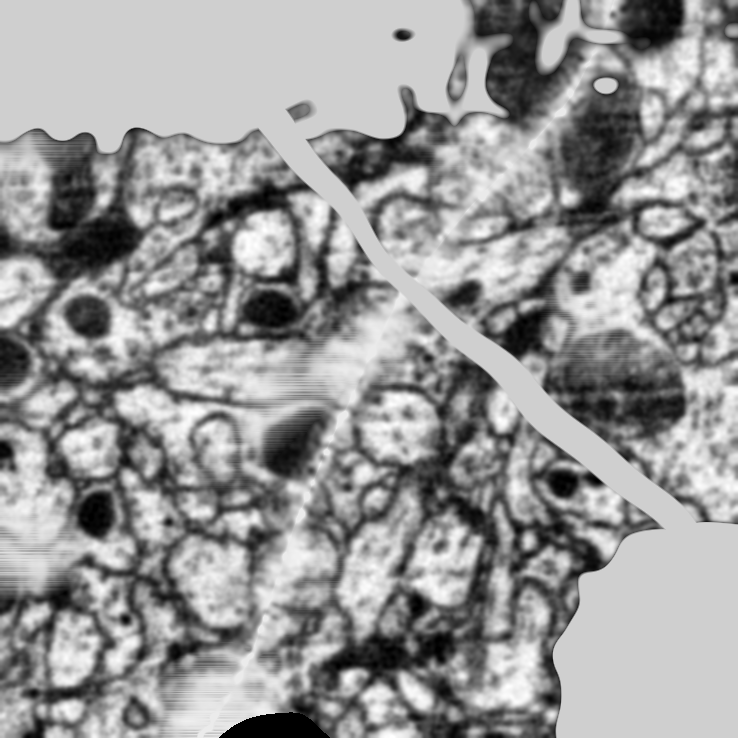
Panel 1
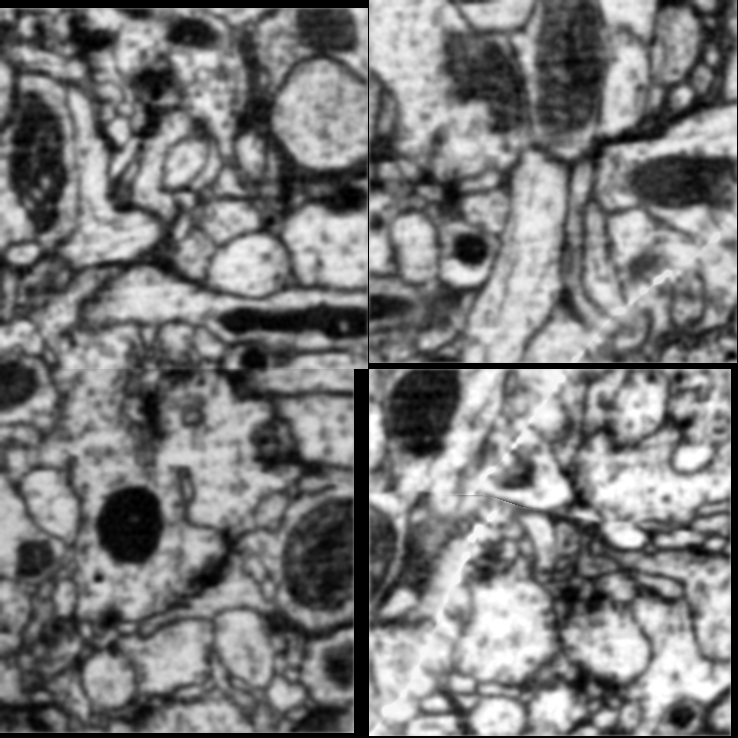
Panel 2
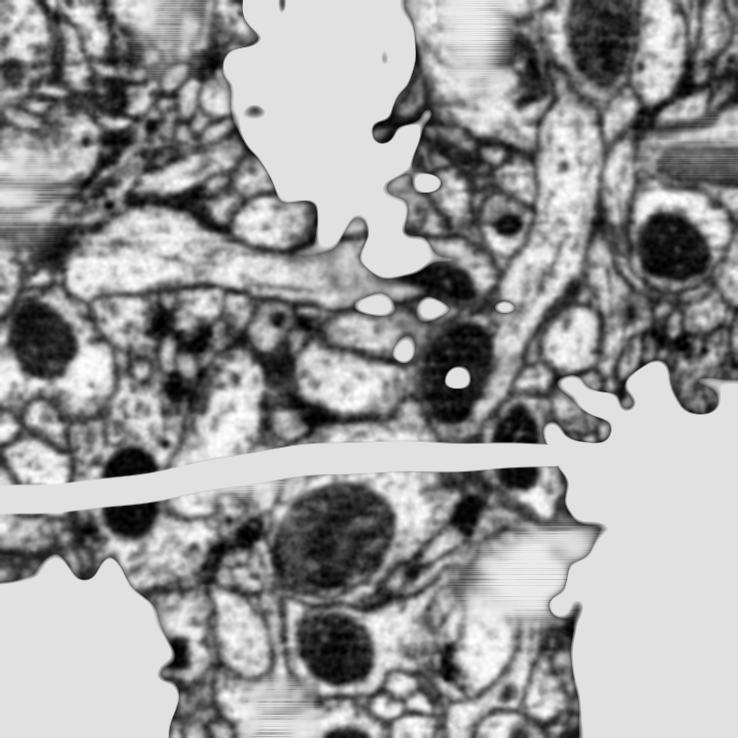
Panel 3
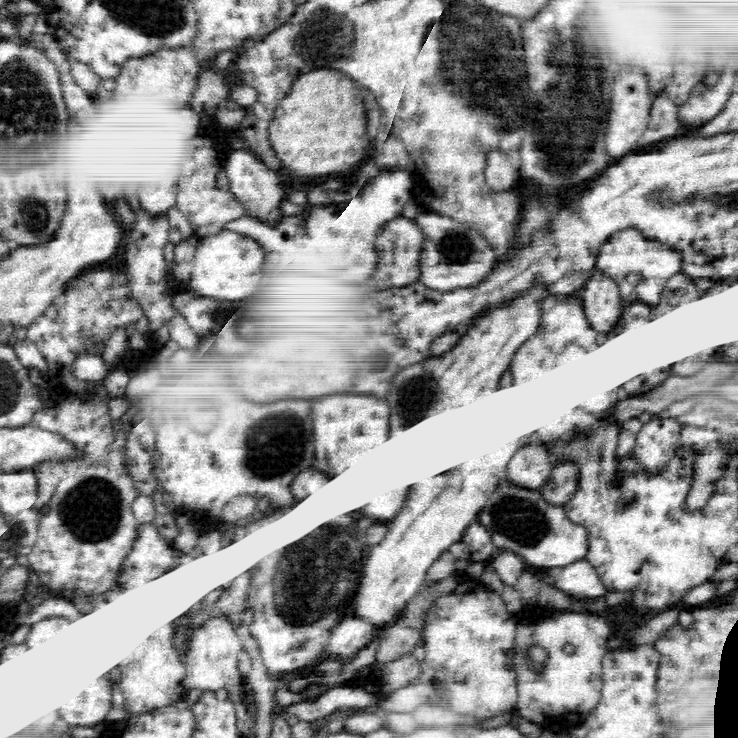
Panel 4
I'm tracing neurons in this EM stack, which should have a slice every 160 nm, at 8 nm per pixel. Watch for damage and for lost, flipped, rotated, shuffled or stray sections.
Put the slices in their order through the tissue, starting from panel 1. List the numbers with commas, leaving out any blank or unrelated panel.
1, 4, 2, 3

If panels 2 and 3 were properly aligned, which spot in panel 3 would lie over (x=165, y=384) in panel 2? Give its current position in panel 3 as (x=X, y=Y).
(x=201, y=346)

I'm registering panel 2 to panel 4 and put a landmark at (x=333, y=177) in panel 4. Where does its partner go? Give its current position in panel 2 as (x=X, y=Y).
(x=347, y=172)

